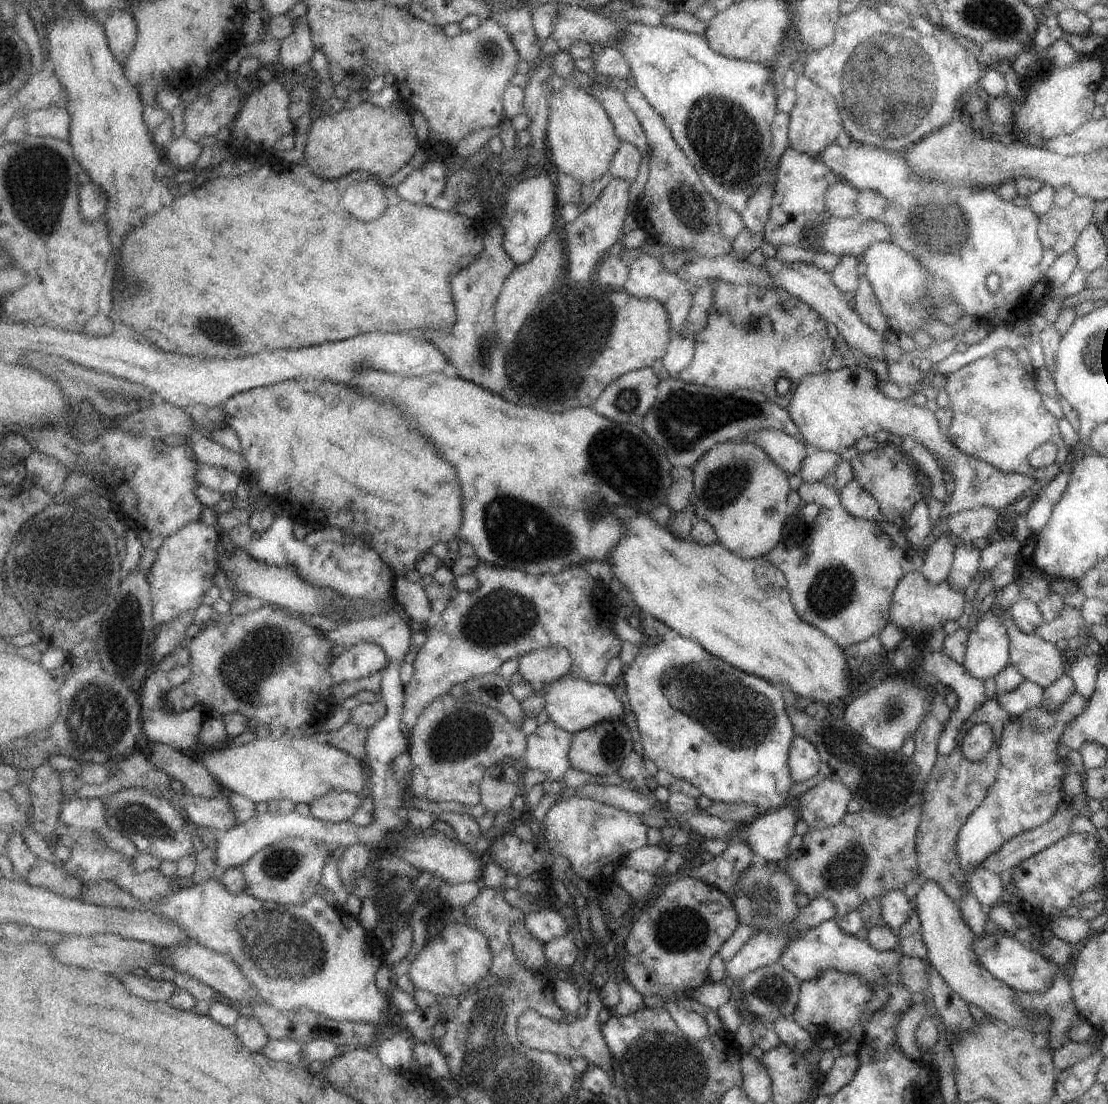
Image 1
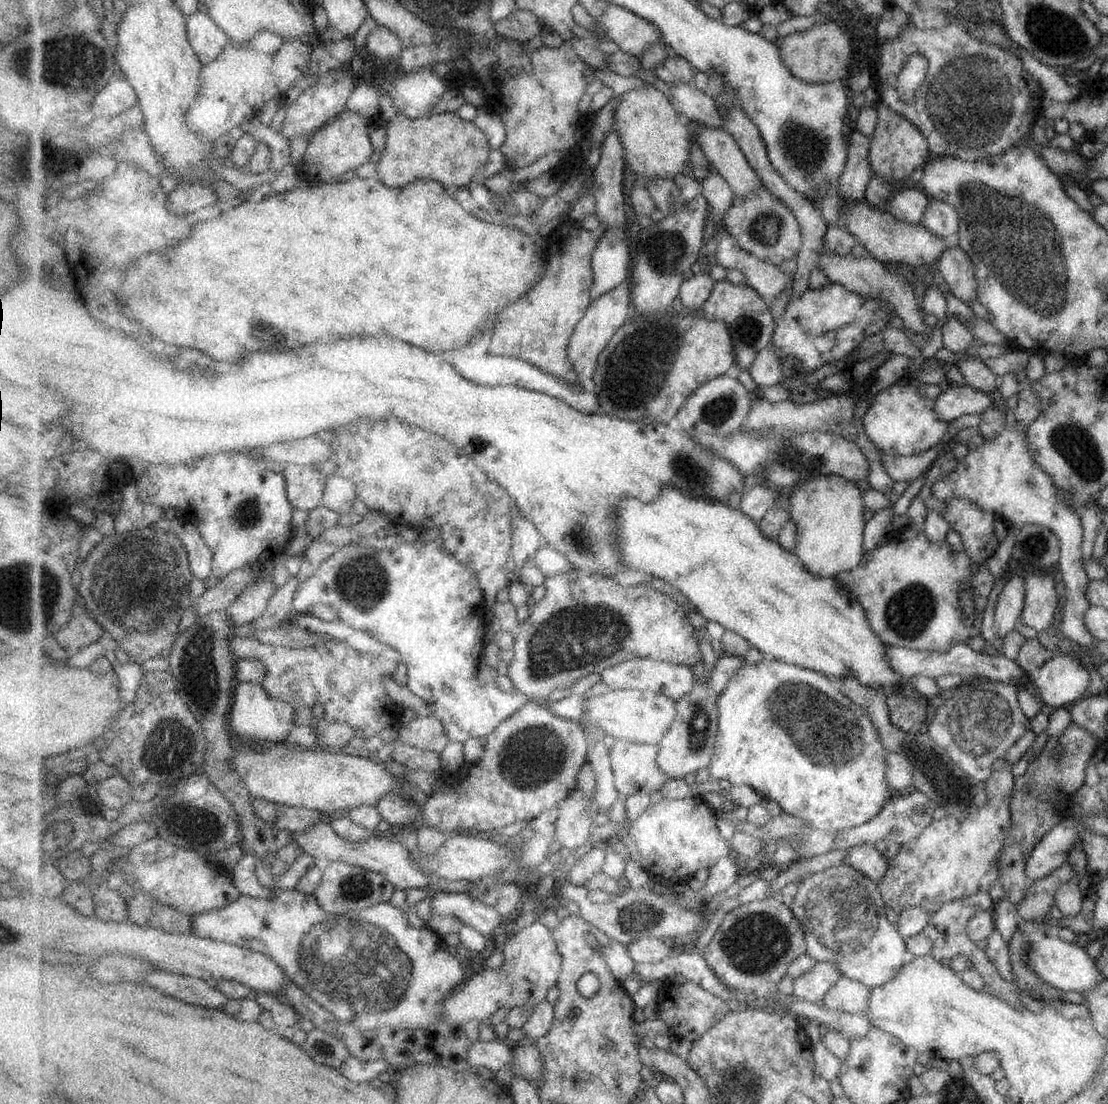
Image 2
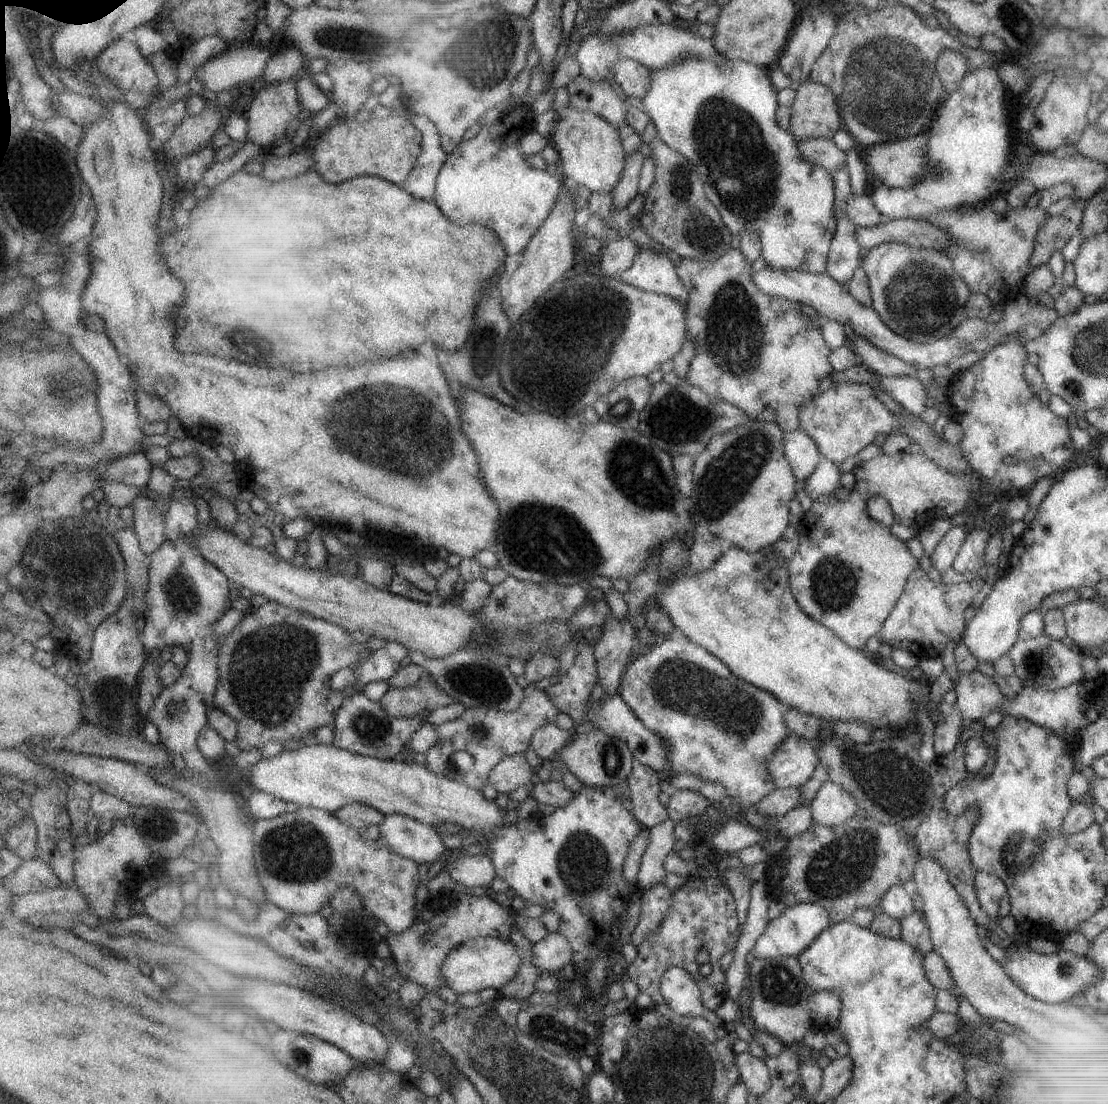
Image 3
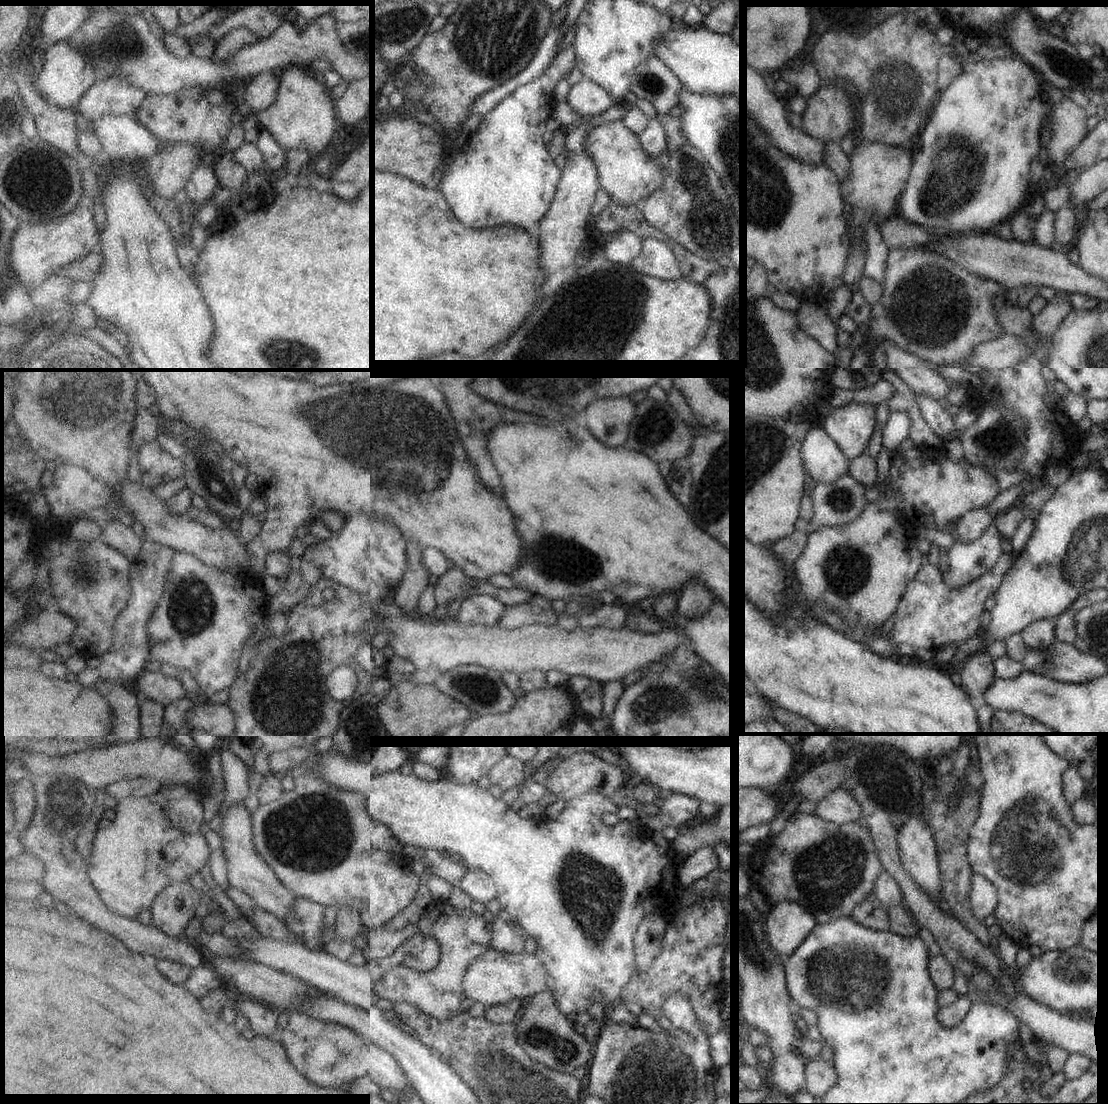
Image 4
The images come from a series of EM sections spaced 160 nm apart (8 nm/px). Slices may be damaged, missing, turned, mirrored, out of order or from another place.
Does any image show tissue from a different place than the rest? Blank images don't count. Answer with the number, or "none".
none

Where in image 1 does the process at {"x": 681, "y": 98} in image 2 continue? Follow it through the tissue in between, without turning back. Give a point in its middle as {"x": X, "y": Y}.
{"x": 675, "y": 209}

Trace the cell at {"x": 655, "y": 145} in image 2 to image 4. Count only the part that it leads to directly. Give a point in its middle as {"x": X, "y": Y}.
{"x": 626, "y": 172}

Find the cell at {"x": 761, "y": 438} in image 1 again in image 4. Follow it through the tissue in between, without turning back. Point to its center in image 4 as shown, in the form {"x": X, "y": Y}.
{"x": 824, "y": 461}

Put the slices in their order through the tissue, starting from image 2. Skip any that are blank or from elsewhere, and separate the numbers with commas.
2, 1, 3, 4

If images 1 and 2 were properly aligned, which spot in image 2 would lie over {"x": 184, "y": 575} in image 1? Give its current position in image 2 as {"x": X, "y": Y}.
{"x": 265, "y": 592}

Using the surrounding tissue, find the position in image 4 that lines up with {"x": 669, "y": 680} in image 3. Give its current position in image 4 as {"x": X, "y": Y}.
{"x": 659, "y": 690}

